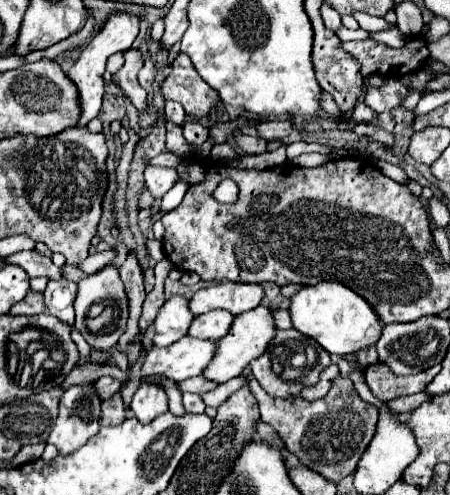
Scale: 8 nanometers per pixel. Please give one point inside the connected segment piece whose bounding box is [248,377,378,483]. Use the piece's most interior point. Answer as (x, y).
(329, 436)

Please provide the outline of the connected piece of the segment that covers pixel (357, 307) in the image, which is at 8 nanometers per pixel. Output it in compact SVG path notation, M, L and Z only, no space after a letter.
M336 281L308 285L298 291L290 299L290 317L300 333L316 339L332 355L350 355L374 345L380 339L384 327L384 323L380 323L380 317L364 297L356 295L346 285Z

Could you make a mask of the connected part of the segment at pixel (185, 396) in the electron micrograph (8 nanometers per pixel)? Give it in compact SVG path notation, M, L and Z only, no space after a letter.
M182 393L182 405L186 411L192 411L192 413L202 413L206 409L202 397L196 393Z

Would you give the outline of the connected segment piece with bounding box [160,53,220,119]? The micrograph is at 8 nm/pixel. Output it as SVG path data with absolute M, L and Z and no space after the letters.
M178 53L170 67L170 75L160 83L160 91L164 99L178 101L188 115L198 119L208 117L220 103L220 95L200 79L186 53Z

